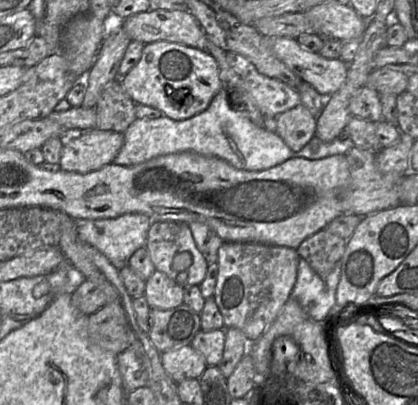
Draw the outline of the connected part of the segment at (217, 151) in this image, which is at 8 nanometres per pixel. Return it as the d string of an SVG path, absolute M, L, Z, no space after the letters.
M223 83L220 91L202 113L182 121L172 120L166 116L136 119L123 135L124 144L112 162L122 166L137 165L167 154L194 152L223 159L237 169L262 171L293 158L319 160L333 155L346 155L354 147L353 141L344 130L337 138L323 146L316 148L308 143L300 151L292 151L276 132L258 127L246 114L234 111L228 102Z

